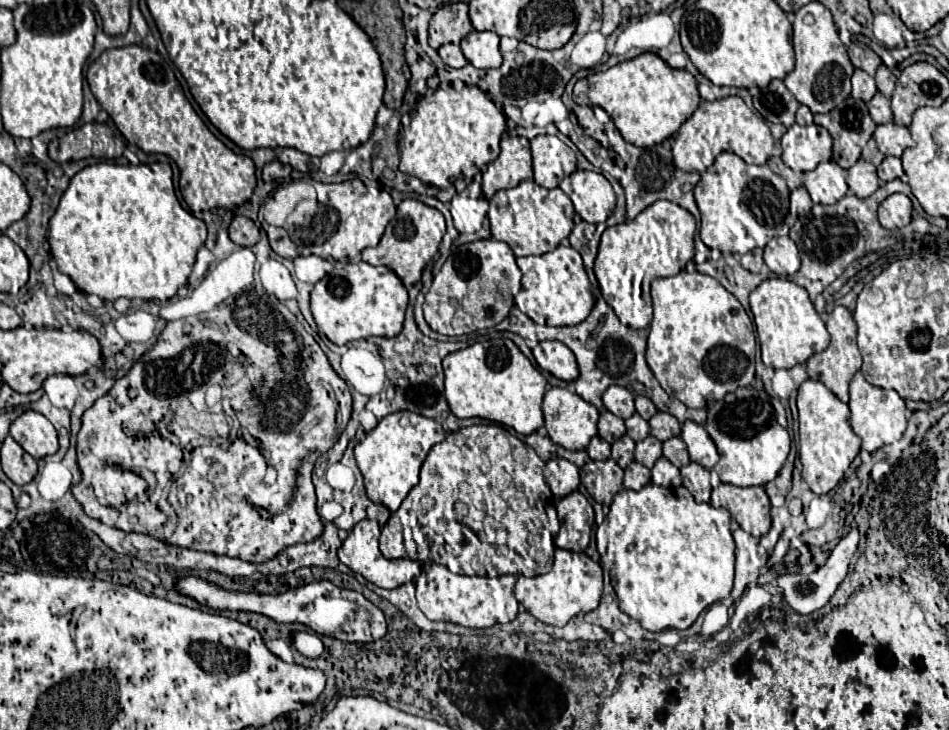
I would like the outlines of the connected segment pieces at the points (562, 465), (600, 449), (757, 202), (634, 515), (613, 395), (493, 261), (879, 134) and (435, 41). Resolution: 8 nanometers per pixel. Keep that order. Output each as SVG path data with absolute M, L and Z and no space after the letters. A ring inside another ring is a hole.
M565 458L549 460L543 468L543 474L545 474L545 480L555 498L563 498L565 494L571 494L581 484L579 468Z
M595 436L595 438L591 438L591 442L587 446L587 454L591 456L591 460L607 460L611 454L611 446L603 438Z
M721 152L713 166L701 174L699 184L695 186L695 202L701 214L701 240L709 248L717 248L721 252L747 254L785 232L789 188L785 180L773 174L767 166L753 166L737 154Z
M647 484L639 492L621 490L615 494L607 518L596 528L595 540L600 563L611 564L611 582L621 610L651 632L689 628L705 608L731 594L735 542L729 526L731 516L725 508L697 504L691 492L683 486L669 490Z
M609 386L609 390L605 390L605 394L603 394L603 404L609 412L613 412L615 416L619 416L623 420L627 420L635 414L633 394L623 386Z
M477 240L459 246L433 278L431 290L425 294L425 320L445 336L463 336L487 330L505 320L513 308L513 286L519 282L521 270L513 250L499 240Z
M893 122L877 126L873 138L885 156L901 156L905 148L911 148L915 144L909 130L905 126L895 126Z
M447 4L441 6L429 22L429 46L439 48L447 42L461 44L461 40L473 30L467 16L467 4Z

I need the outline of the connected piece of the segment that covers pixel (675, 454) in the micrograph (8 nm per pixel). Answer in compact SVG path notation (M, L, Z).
M669 438L663 442L663 456L673 462L677 468L689 464L689 454L687 454L687 446L681 438Z

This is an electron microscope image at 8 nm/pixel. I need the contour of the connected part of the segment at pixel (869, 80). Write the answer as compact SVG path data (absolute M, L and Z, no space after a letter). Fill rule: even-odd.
M855 70L853 74L853 92L851 96L853 98L861 98L863 102L869 102L877 92L877 86L875 86L875 78L869 76L867 72L863 70Z

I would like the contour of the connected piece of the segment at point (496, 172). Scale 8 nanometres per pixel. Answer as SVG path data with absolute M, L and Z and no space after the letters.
M505 134L501 138L501 154L483 172L483 192L491 198L497 190L513 188L523 180L533 180L529 140Z

